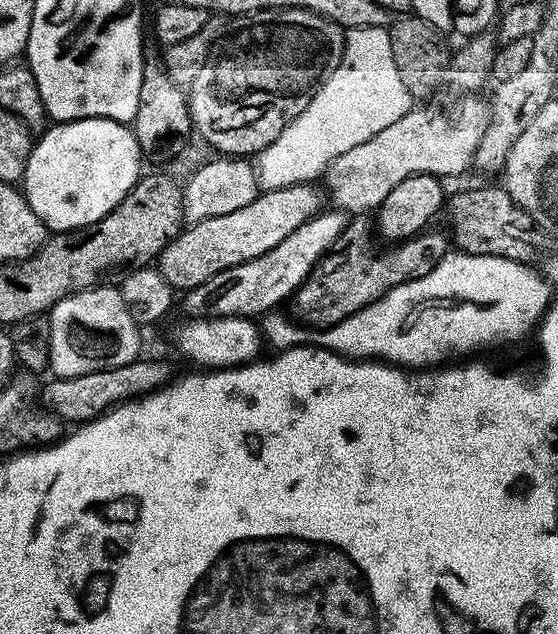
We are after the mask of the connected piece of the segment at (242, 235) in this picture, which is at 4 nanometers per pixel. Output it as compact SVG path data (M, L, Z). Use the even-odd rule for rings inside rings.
M283 186L280 190L275 189L264 189L252 202L245 204L245 208L237 208L237 212L225 212L225 216L213 216L200 222L192 222L186 228L180 229L179 233L172 237L171 243L159 253L157 259L157 268L163 273L167 283L179 292L193 290L225 269L265 255L287 236L297 231L297 228L320 213L319 205L322 204L323 198L319 195L317 187Z

